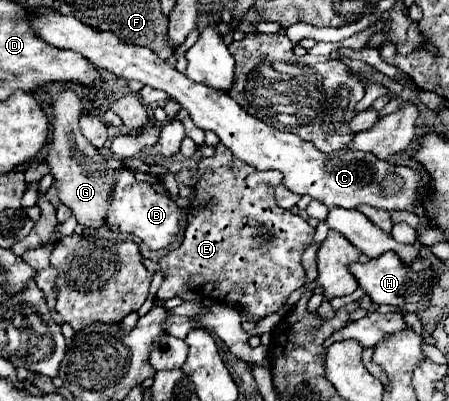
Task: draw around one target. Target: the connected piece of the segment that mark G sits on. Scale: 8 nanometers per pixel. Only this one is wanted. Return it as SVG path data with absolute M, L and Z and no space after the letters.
M64 90L54 106L54 120L52 120L52 140L48 144L48 166L52 176L56 178L54 186L58 190L58 198L66 204L78 224L86 230L96 232L108 218L108 192L112 192L112 184L116 184L116 174L108 168L106 158L82 136L78 128L78 118L82 114L80 98L72 90Z

